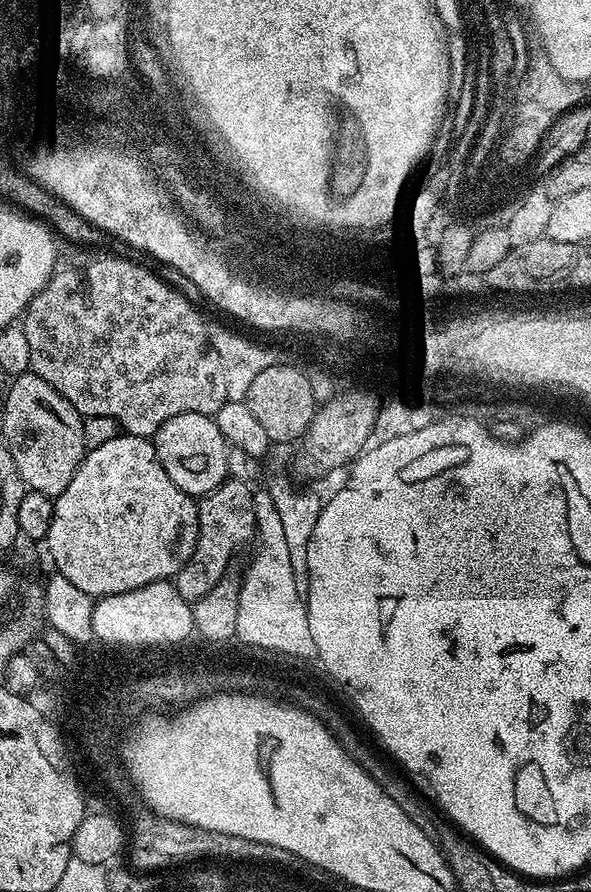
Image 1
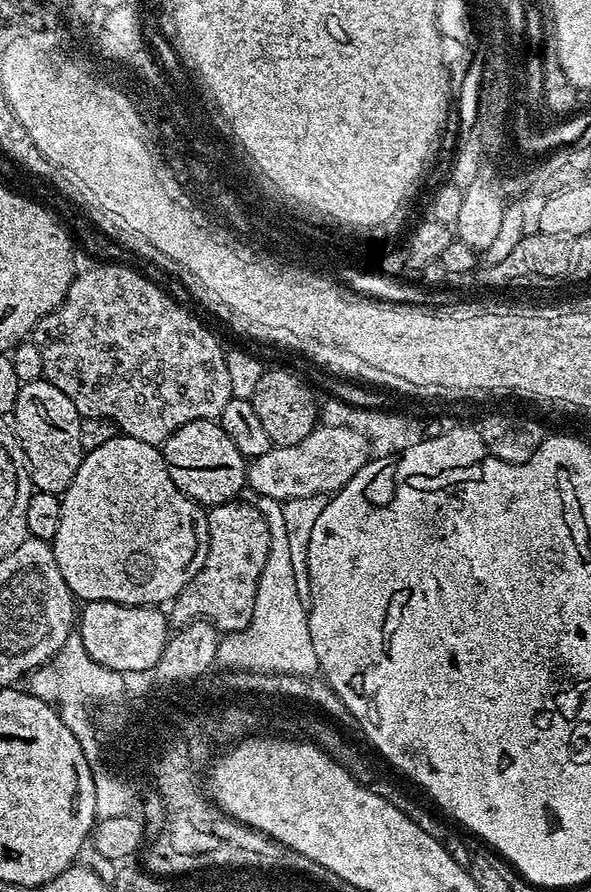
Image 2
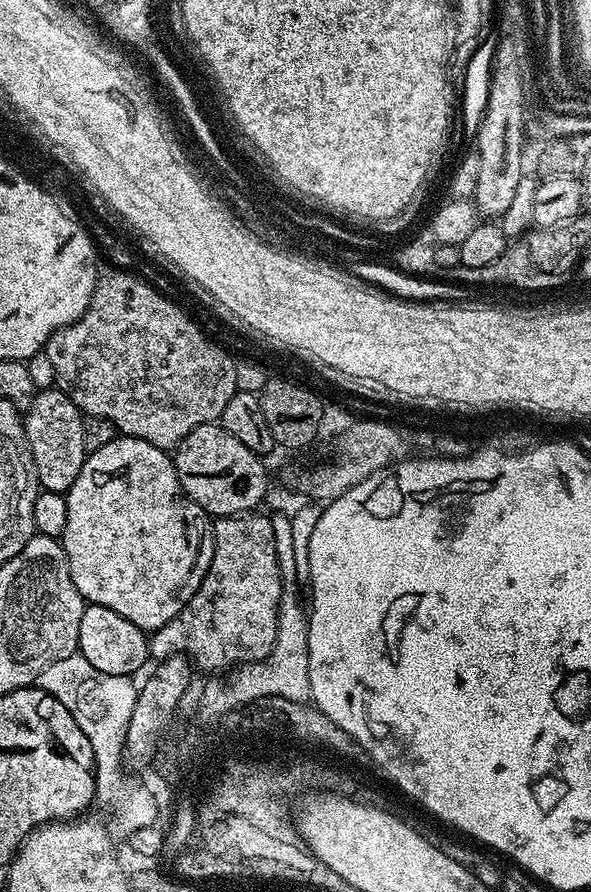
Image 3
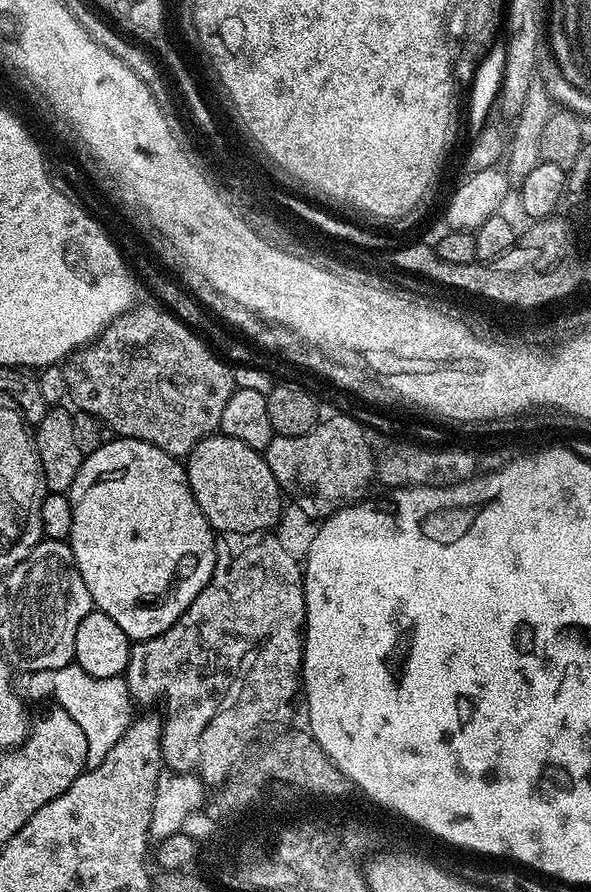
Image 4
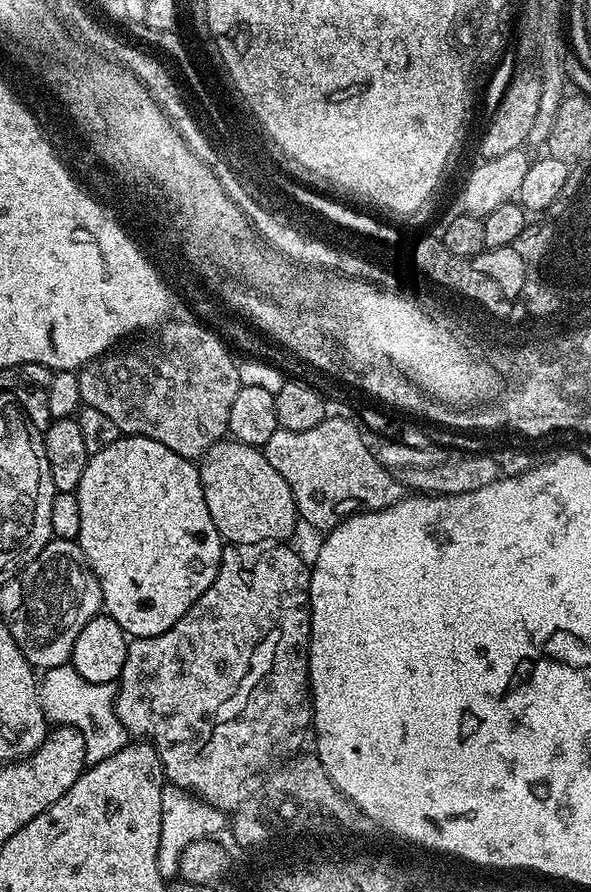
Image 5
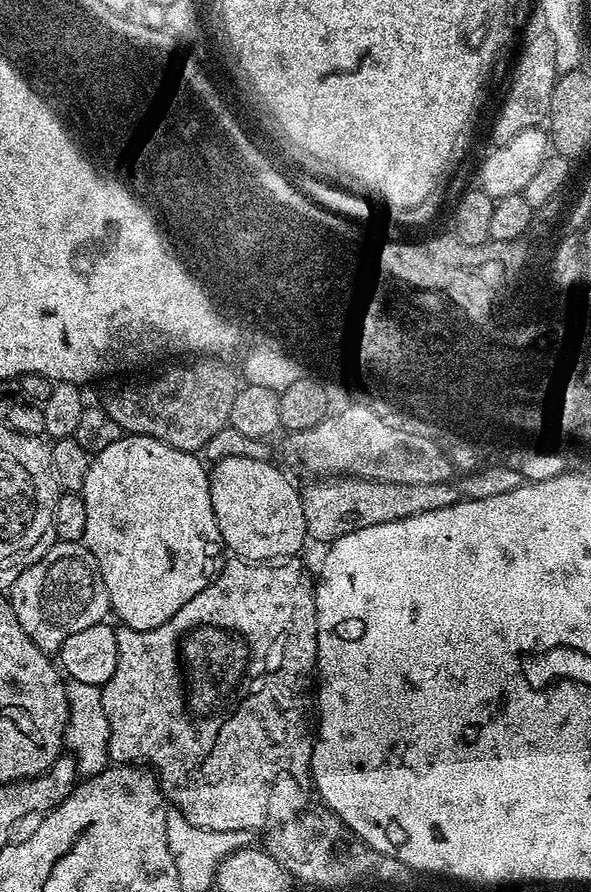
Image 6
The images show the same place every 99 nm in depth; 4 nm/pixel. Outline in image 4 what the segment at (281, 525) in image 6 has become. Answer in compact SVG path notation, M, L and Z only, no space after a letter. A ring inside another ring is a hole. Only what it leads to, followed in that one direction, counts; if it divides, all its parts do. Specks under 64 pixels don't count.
M213 434L200 440L186 457L188 485L217 533L262 532L279 521L282 489L274 478L272 465L257 449L223 434Z

